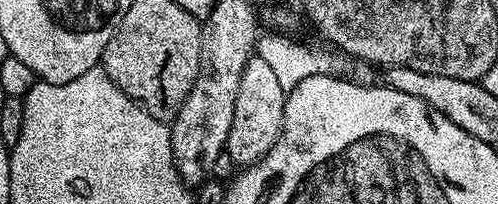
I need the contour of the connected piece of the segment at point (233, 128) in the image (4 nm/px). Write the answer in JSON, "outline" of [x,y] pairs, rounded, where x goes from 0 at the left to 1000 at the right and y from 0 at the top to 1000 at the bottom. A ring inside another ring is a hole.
{"outline":[[[506,270],[492,309],[492,348],[484,358],[484,426],[476,426],[476,525],[468,525],[468,603],[460,623],[460,662],[452,696],[452,735],[468,770],[476,819],[502,819],[540,745],[568,657],[568,588],[574,554],[576,456],[568,446],[552,353],[532,289]]]}

